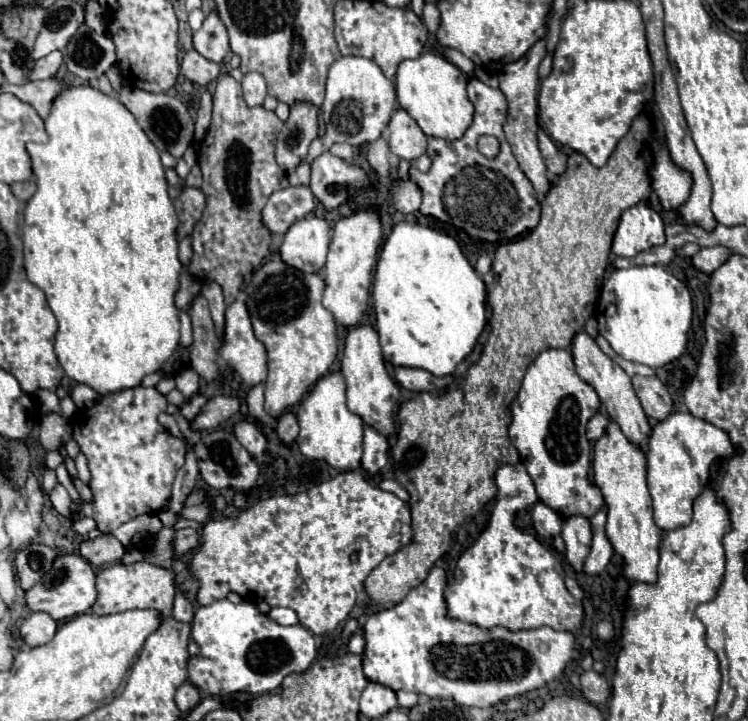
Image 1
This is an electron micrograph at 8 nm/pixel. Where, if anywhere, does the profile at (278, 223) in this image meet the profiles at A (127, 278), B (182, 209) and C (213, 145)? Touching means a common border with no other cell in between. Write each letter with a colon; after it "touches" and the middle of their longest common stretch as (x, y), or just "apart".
A: apart
B: apart
C: touches (263, 209)

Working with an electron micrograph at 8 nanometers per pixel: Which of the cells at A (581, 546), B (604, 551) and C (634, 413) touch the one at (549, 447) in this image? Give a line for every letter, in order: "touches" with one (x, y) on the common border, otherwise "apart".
A: touches (577, 514)
B: touches (597, 511)
C: touches (585, 380)

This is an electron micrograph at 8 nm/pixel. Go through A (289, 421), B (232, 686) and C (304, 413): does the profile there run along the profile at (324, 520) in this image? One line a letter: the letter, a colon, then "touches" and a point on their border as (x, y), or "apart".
A: apart
B: touches (308, 629)
C: touches (348, 470)

